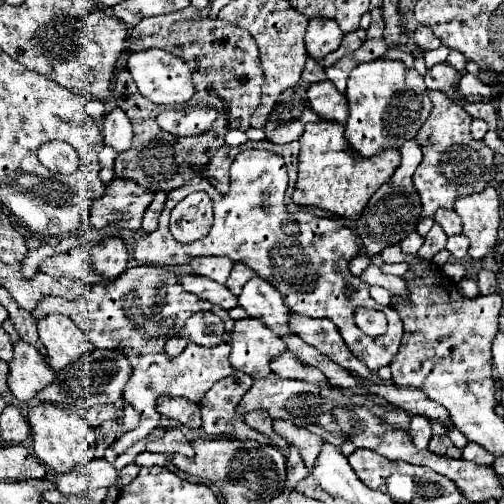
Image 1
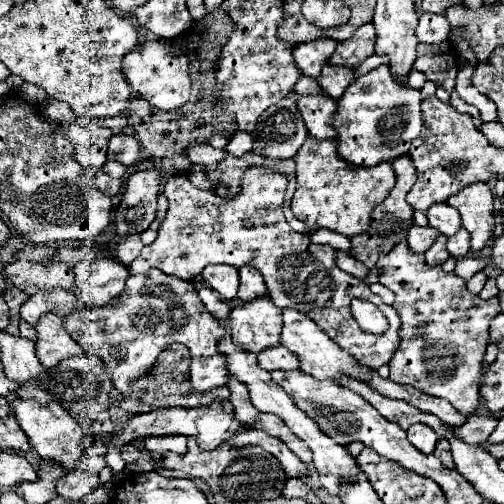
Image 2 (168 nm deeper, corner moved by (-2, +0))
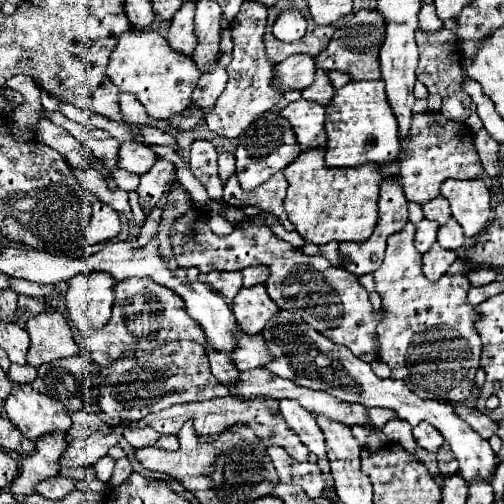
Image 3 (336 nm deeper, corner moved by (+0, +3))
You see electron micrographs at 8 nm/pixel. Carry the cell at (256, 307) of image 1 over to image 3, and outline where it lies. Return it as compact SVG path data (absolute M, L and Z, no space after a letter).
M282 311L280 313L280 335L264 335L264 341L268 345L268 353L274 357L274 361L266 363L264 369L268 369L272 375L290 379L298 383L300 387L314 389L314 391L326 391L332 397L338 397L346 403L362 403L364 407L384 407L396 413L398 419L408 421L412 427L416 427L420 421L428 421L434 425L444 439L450 443L458 463L460 463L460 475L470 481L474 477L482 477L490 481L494 473L494 451L490 449L490 443L482 439L476 431L470 429L468 423L464 423L450 403L422 399L414 391L406 387L406 383L396 379L378 379L368 363L354 357L346 347L342 351L336 351L336 345L322 337L316 329L312 329L308 323L298 321L292 313Z

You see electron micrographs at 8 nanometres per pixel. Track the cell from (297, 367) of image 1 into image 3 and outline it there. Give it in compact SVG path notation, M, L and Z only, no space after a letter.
M238 335L236 349L232 353L232 361L238 371L248 371L262 367L262 363L270 361L270 355L266 355L266 343L262 335Z

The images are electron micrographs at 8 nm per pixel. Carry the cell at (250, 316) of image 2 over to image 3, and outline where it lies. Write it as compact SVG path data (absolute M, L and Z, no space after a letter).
M256 285L250 289L242 289L234 301L232 301L232 311L238 321L238 325L244 331L250 331L250 335L262 333L264 325L278 315L278 305L268 297L264 285Z

